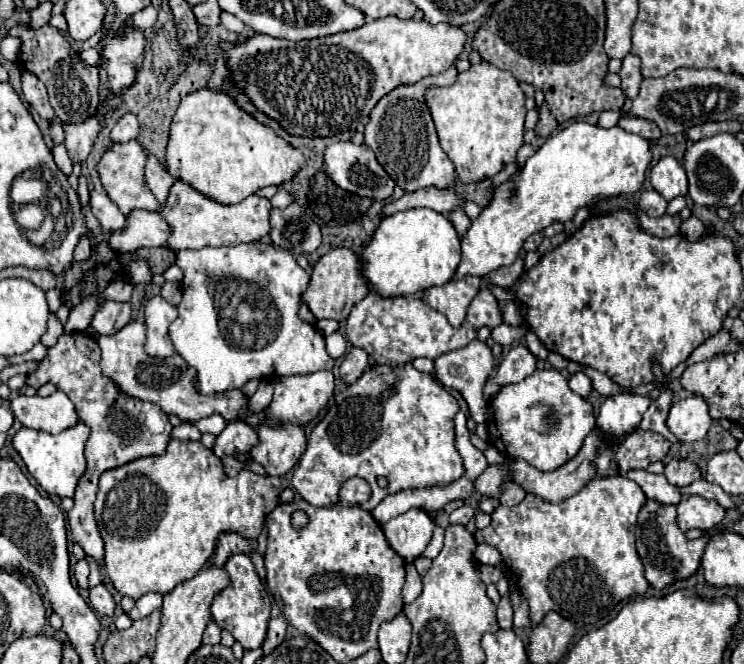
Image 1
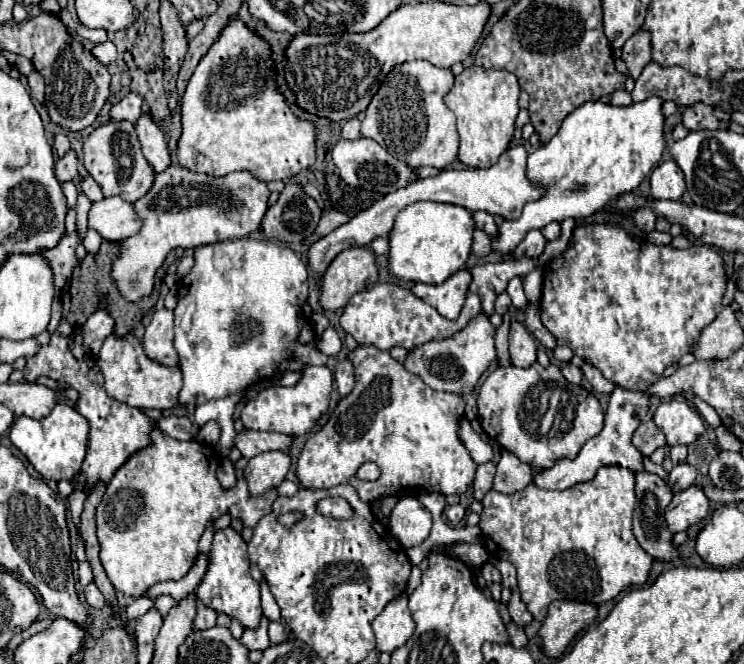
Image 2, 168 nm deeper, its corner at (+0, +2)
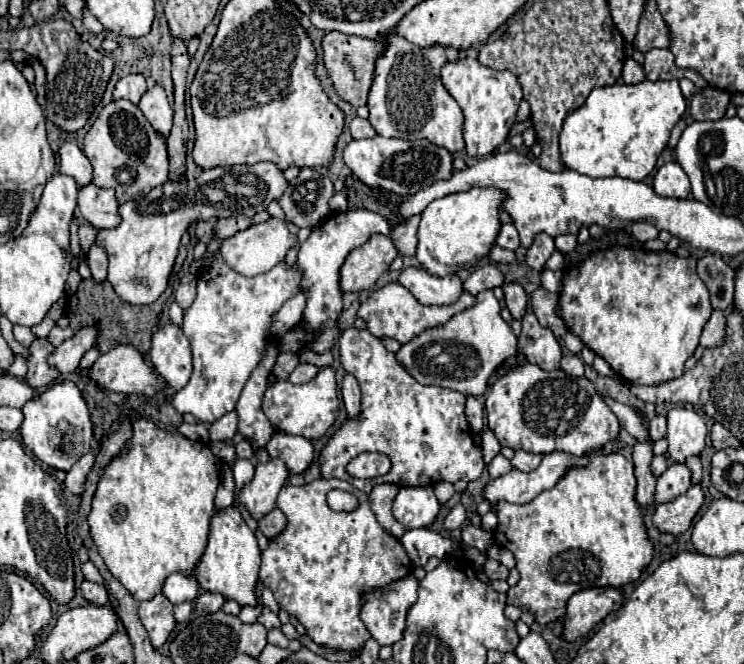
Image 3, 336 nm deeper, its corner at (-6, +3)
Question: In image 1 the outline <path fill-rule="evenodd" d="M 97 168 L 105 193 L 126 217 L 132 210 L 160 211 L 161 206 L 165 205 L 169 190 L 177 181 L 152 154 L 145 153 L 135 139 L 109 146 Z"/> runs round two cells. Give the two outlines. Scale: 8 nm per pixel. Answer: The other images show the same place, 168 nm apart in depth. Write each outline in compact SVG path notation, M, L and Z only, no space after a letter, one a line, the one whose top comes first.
M132 139L124 143L116 143L109 146L109 150L101 157L98 163L98 174L105 193L110 197L113 204L117 205L120 212L127 217L132 210L160 211L160 203L148 189L145 181L145 165L148 154L138 140Z
M149 154L145 165L145 181L160 206L164 206L165 198L168 197L169 190L177 180L172 177L171 173L168 173L165 166Z

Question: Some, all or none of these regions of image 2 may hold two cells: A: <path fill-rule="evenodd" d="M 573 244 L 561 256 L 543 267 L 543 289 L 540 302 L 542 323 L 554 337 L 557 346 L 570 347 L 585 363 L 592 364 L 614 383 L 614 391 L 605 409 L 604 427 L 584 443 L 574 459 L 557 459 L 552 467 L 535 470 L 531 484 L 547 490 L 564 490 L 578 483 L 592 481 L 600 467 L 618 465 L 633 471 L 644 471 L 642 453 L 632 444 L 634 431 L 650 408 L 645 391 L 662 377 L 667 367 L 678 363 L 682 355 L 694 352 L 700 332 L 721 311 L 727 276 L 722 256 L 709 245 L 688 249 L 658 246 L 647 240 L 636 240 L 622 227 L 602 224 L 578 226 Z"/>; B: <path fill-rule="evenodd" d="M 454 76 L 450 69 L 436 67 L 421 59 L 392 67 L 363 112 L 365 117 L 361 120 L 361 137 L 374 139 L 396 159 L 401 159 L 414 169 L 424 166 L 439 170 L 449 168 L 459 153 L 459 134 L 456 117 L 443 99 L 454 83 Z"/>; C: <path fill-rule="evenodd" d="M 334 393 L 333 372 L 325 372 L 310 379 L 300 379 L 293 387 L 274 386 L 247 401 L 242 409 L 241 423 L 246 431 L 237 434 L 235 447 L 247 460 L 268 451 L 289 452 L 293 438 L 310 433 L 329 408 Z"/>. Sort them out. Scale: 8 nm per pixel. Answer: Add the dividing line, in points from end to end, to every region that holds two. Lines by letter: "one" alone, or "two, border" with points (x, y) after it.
A: two, border (615, 386), (630, 390), (644, 392)
B: one
C: two, border (246, 430), (248, 428), (273, 430), (289, 434), (293, 437)

